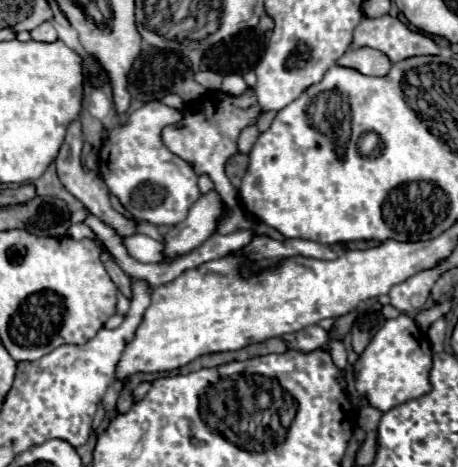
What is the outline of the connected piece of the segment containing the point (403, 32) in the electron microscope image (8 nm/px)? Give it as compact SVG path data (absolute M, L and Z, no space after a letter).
M364 16L362 22L354 30L354 48L374 48L384 52L392 62L400 62L412 56L424 54L440 54L436 42L420 32L412 32L406 24L392 16L378 16L368 18Z

